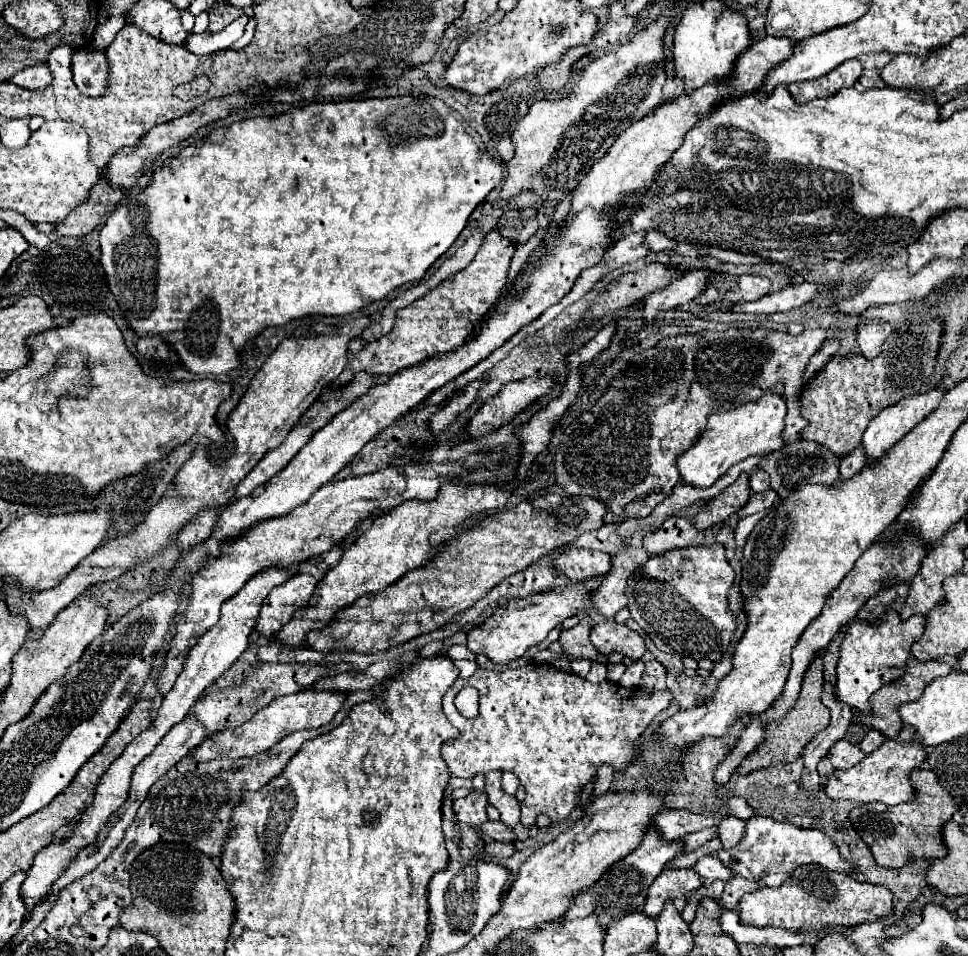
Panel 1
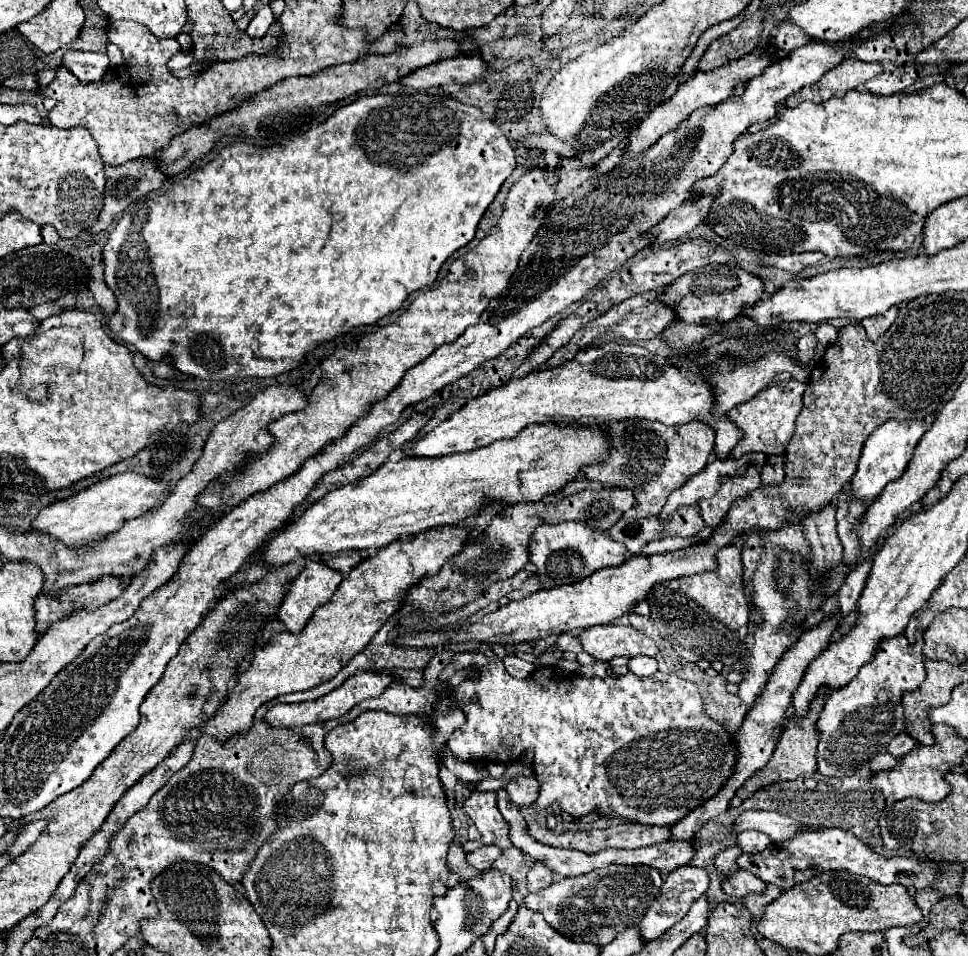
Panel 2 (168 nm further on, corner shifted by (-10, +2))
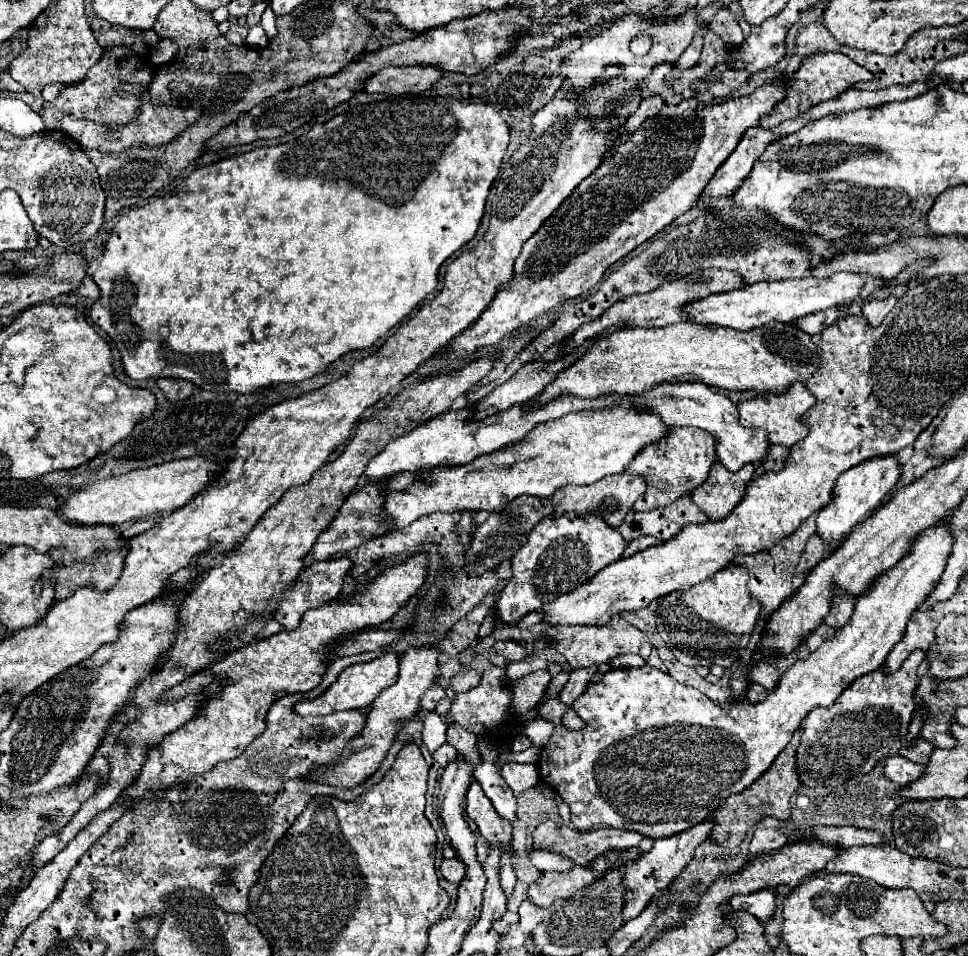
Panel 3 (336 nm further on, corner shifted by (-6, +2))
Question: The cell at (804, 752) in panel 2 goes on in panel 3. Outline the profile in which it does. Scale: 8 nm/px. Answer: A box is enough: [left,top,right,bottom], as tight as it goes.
[710,732,802,848]

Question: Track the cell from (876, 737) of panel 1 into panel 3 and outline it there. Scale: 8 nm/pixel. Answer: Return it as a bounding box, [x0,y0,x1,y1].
[900,738,932,764]

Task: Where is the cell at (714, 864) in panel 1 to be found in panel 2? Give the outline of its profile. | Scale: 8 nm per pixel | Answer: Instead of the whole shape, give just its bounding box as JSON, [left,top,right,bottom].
[722,870,766,898]

